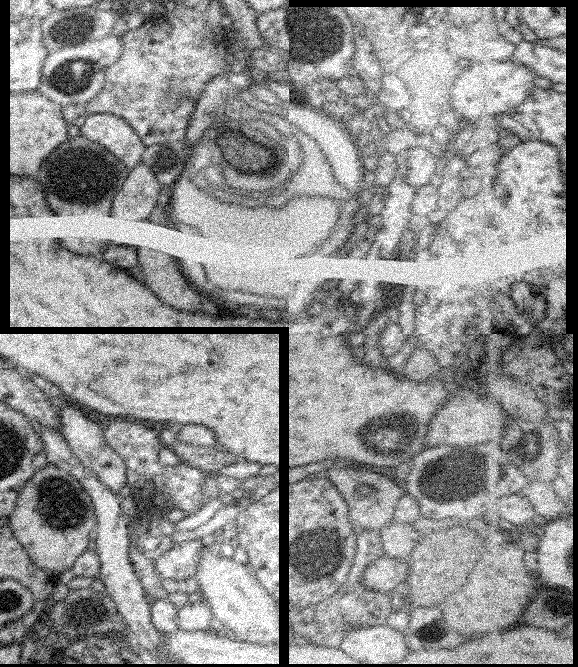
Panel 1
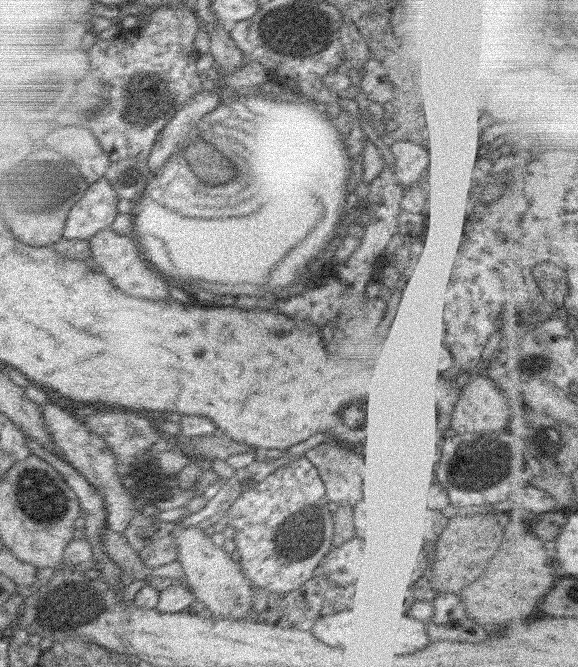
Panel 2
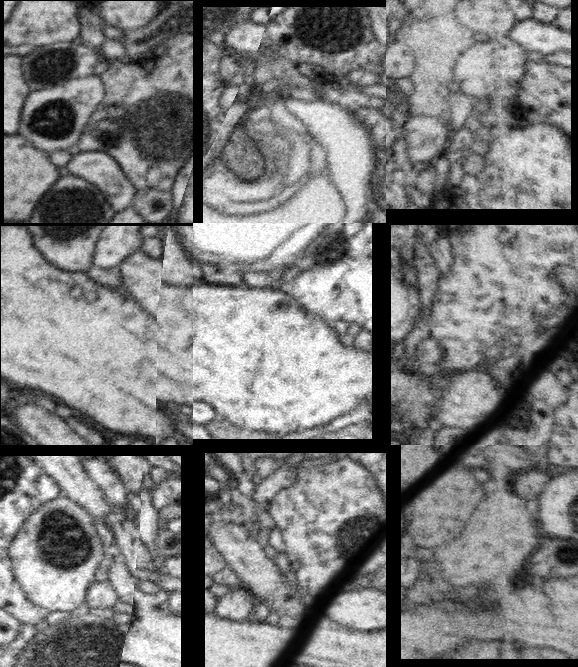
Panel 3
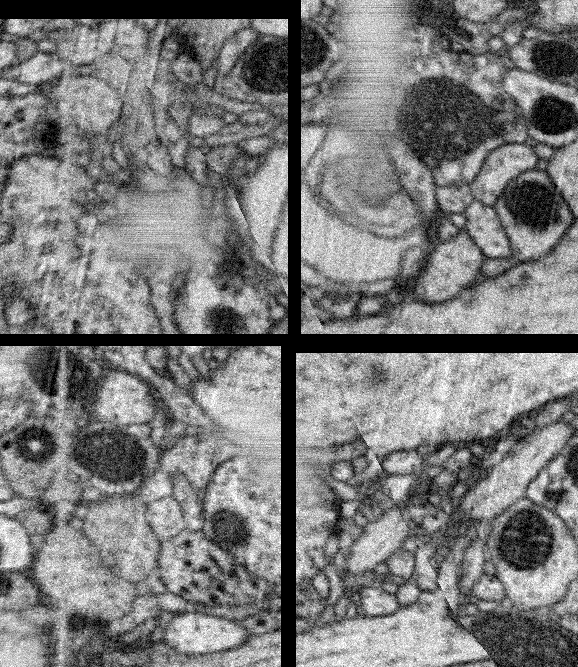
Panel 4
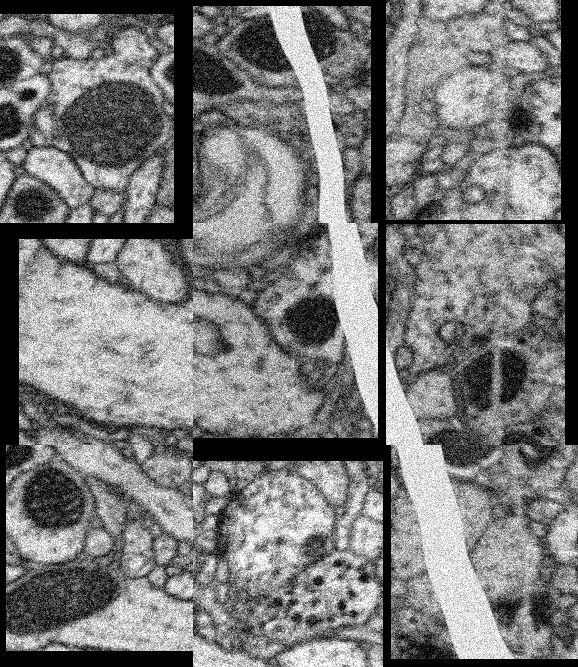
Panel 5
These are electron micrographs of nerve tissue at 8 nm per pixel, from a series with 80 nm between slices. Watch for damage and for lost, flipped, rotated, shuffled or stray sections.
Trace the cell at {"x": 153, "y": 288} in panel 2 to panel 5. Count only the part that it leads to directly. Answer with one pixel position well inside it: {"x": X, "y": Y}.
{"x": 150, "y": 269}

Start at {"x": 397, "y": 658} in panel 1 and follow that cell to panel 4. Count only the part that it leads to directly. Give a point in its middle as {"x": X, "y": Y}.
{"x": 190, "y": 633}

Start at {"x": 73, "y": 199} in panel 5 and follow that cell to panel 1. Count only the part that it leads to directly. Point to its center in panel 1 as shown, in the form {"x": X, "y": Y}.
{"x": 108, "y": 131}

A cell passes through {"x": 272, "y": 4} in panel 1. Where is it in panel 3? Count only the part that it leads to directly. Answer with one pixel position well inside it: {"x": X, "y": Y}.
{"x": 247, "y": 37}

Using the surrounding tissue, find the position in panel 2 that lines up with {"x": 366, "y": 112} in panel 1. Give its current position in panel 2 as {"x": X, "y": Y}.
{"x": 360, "y": 107}

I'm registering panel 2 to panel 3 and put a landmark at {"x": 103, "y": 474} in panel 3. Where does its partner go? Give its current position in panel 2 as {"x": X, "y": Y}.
{"x": 80, "y": 434}

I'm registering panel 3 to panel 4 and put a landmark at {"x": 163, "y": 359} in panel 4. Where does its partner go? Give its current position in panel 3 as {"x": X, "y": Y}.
{"x": 415, "y": 355}

